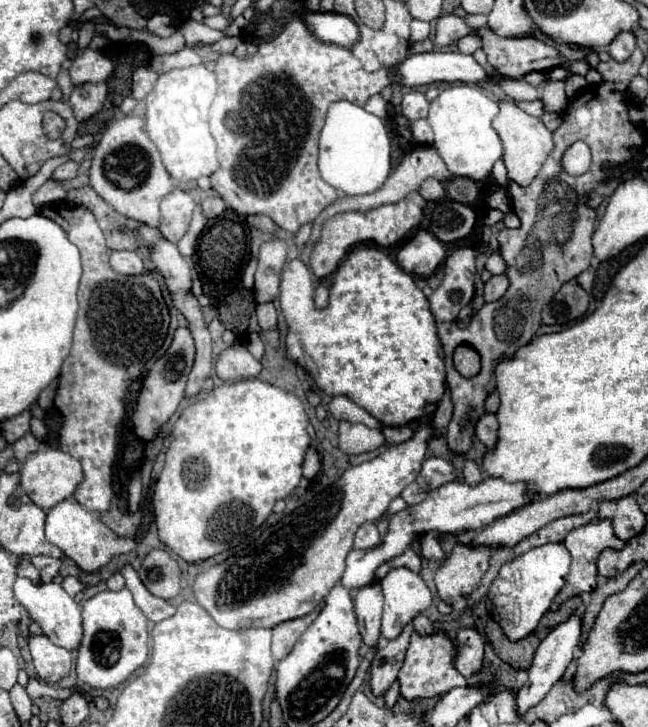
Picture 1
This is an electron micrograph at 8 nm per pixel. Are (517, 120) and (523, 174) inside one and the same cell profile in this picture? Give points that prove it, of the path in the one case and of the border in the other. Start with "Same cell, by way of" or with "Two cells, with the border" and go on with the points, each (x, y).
Same cell, by way of (519, 147)

